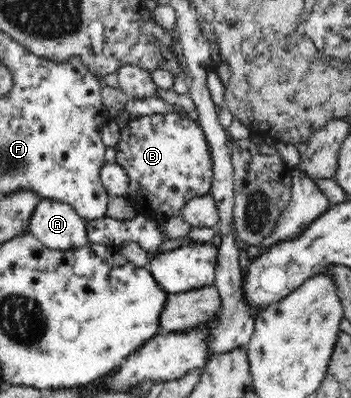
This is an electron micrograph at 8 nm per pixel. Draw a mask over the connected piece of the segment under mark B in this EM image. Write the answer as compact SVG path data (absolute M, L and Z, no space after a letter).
M178 110L132 118L126 127L122 127L115 151L116 164L128 174L128 198L135 211L156 223L168 217L179 217L180 209L190 199L211 193L213 162L210 147L194 115Z

